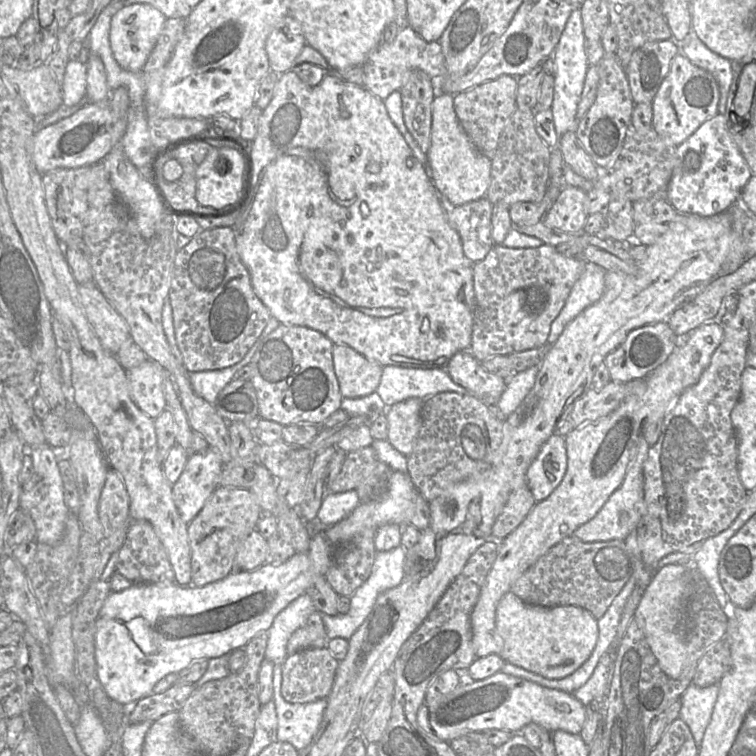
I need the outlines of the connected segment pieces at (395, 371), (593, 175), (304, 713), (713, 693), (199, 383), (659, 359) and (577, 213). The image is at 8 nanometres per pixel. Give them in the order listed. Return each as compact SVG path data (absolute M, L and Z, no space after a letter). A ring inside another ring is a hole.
M384 366L376 392L387 407L407 400L424 400L441 392L470 394L456 384L444 368L407 368Z
M567 131L559 140L558 148L563 155L564 163L576 174L595 182L600 176L600 169L583 148L573 131Z
M274 665L273 697L278 727L277 741L288 742L298 751L306 748L317 733L327 708L327 698L309 703L289 703L281 694L282 665Z
M691 683L680 697L682 706L679 719L688 725L698 749L711 720L718 692L718 684L699 687Z
M270 317L257 341L240 362L224 369L189 373L189 379L194 392L208 403L214 404L222 389L224 389L224 387L235 378L235 374L238 370L251 362L257 349L259 349L263 343L264 338L274 331L279 325L280 322L276 318Z
M658 322L631 330L624 341L605 356L605 364L612 381L629 382L645 379L664 363L674 351L680 339L676 337L667 322Z
M563 186L546 211L543 223L567 233L585 233L583 228L588 217L584 210L586 196L587 192L580 188Z

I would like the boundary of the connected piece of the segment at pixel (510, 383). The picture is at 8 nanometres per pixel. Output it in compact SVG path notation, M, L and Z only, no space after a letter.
M539 366L513 373L506 379L506 388L496 403L503 416L509 416L533 388Z

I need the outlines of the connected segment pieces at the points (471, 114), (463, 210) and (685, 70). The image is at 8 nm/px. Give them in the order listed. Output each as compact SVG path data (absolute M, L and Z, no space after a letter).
M502 75L495 80L454 95L454 108L461 126L476 148L490 160L495 154L502 131L517 110L517 87L517 78Z
M439 196L439 200L449 225L461 239L465 257L472 263L483 260L494 246L491 236L493 204L486 197L464 205L453 205L444 196Z
M683 53L671 60L670 69L652 101L652 127L668 144L678 146L705 121L718 114L719 86L706 70L692 64Z

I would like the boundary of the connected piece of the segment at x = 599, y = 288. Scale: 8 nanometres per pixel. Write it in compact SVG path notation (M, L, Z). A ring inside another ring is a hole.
M585 263L583 271L573 285L564 307L551 323L547 340L548 346L556 342L568 323L601 298L605 289L606 272L605 269L595 263Z

